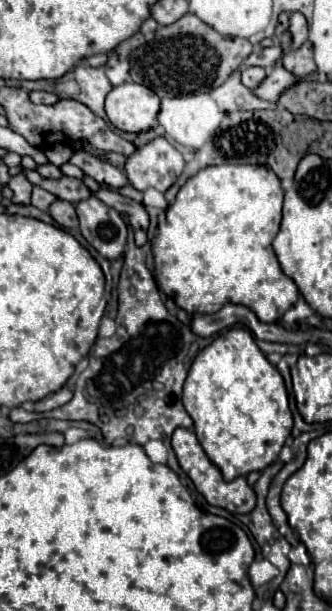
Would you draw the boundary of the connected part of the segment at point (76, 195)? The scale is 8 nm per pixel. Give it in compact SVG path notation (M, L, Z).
M23 170L23 172L29 178L29 182L39 184L41 188L49 190L51 194L55 194L59 200L67 200L71 204L77 204L77 202L81 202L81 200L91 196L91 190L77 178L63 176L61 180L43 180L37 172L31 172L31 170Z

